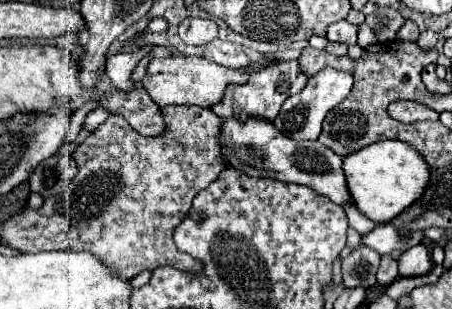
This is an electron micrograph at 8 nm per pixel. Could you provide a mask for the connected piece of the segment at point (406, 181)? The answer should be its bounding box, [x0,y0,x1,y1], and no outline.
[343,141,429,223]

